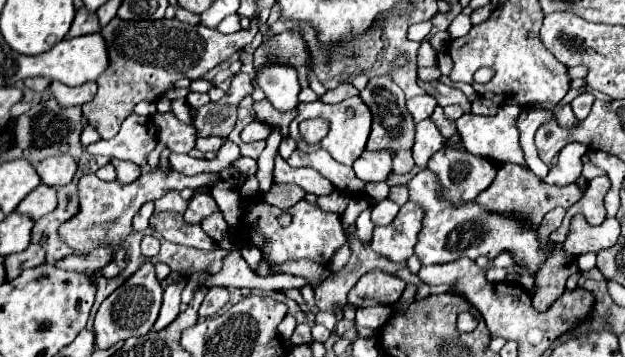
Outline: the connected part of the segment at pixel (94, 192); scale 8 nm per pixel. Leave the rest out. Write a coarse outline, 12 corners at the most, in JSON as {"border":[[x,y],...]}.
{"border":[[159,168],[131,184],[79,178],[79,210],[59,238],[87,256],[123,240],[145,202],[183,190],[191,178]]}

